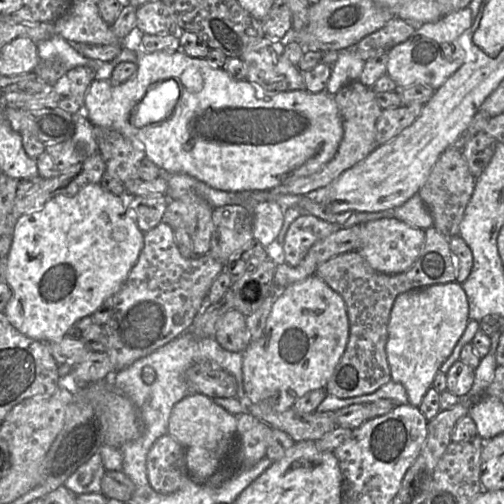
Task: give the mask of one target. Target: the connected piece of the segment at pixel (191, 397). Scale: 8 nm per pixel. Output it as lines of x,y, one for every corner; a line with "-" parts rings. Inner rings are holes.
190,393
176,403
168,421
168,434
184,448
189,476
200,485
220,485
227,476
236,472
236,468
228,472
222,469
225,446
231,442
236,429
237,416
199,393

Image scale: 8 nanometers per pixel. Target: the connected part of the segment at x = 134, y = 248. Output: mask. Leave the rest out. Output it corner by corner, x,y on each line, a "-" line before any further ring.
90,183
78,190
72,196
63,194
49,199
43,207
37,211
21,215
14,226
13,239
10,250
6,256
6,279
11,288
12,296
4,308
3,313
9,322
22,334
41,342
59,342
67,334
68,330
81,318
92,315
94,311
108,298
116,294
126,281
130,270
137,262
144,245
144,233
137,226
134,213
127,215
128,203
120,196
114,195
104,189
100,183

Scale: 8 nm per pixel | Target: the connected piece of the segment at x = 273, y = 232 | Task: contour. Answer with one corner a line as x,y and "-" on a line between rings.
274,200
259,202
249,208
253,215
253,239
267,247
281,230
284,210

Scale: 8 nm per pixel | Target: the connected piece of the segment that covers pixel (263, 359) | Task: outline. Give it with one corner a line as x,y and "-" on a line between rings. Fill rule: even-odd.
315,274
284,288
274,302
261,337
251,341
243,354
243,386
248,404
270,406
284,412
306,393
325,388
338,365
349,338
349,319
345,302

